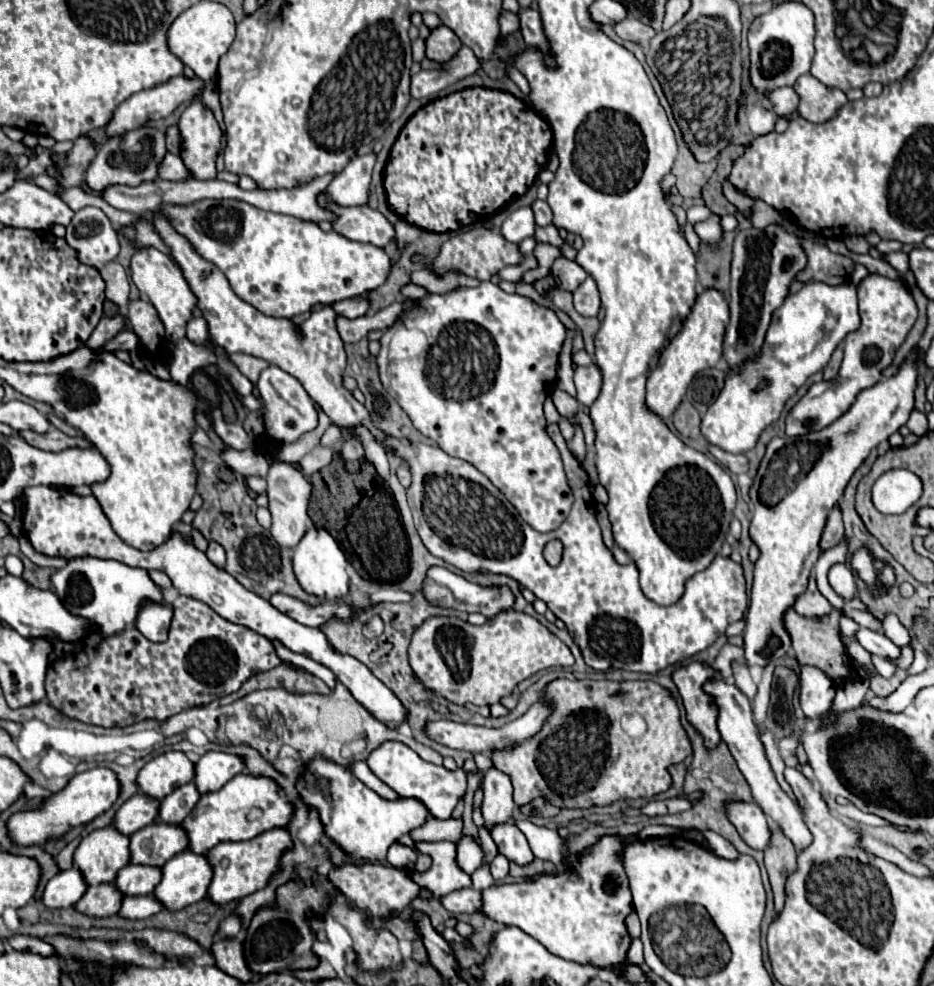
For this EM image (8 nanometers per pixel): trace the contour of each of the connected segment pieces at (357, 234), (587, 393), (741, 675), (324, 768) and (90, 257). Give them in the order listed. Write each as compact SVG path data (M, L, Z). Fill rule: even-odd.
M322 200L322 206L338 214L338 220L332 222L332 228L336 232L342 232L342 236L358 242L370 242L380 248L390 246L390 236L394 236L394 226L378 210L372 210L370 206L334 208L334 204L326 204L326 200Z
M578 366L574 370L574 384L576 384L576 400L582 406L590 406L600 392L600 384L602 384L602 374L598 372L598 368L592 366Z
M737 662L732 663L732 668L734 671L734 678L737 687L750 699L753 700L753 697L757 693L755 684L750 679L751 675L749 673L748 667Z
M316 754L312 760L306 762L306 772L298 778L296 792L308 808L318 812L326 836L334 840L352 860L384 862L390 844L422 826L430 816L428 808L420 800L386 800L370 790L366 784L362 784L346 766L340 766L324 758L322 754ZM332 828L342 828L342 832L332 832Z
M86 206L78 210L66 230L66 242L88 266L102 268L120 252L118 234L114 232L114 226L100 208Z

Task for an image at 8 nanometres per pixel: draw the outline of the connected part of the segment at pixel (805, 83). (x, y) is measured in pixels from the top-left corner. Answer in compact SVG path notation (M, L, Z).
M804 74L794 82L794 90L800 98L798 112L810 122L826 122L838 114L838 110L848 102L846 94L838 88L826 88L818 84L814 76Z

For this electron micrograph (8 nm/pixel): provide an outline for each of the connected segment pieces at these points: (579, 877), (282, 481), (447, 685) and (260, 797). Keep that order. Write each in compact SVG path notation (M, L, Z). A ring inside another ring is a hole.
M604 836L598 844L584 852L582 860L572 864L570 872L540 876L534 882L520 884L496 884L480 892L482 908L480 912L500 924L518 926L538 942L542 942L552 954L574 960L580 964L598 964L600 968L610 968L610 964L626 964L626 950L630 946L630 936L624 926L626 916L632 912L632 900L628 890L626 872L622 862L618 860L618 852L622 852L624 840L636 840L636 836L620 838L620 836Z
M272 464L270 472L266 476L268 480L268 500L270 500L270 514L272 514L272 536L278 542L278 546L292 550L306 534L308 526L310 526L310 518L308 518L308 498L310 498L310 482L300 474L300 470L296 470L294 466L288 464Z
M500 612L482 626L462 622L462 632L450 632L452 622L458 620L444 616L426 620L416 628L408 656L422 684L458 706L496 704L532 674L554 666L572 666L574 662L570 648L544 624L524 612Z
M240 772L218 792L200 796L194 810L180 822L180 828L186 832L188 850L194 854L206 854L220 842L250 840L266 830L282 828L290 822L290 818L292 806L286 802L274 780L254 778L248 772Z

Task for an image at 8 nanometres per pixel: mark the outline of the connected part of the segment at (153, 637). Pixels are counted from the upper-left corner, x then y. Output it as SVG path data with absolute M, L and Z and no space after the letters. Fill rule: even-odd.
M144 600L140 604L138 616L134 626L150 640L150 642L164 642L168 638L168 628L172 620L172 608L166 602L152 602Z

